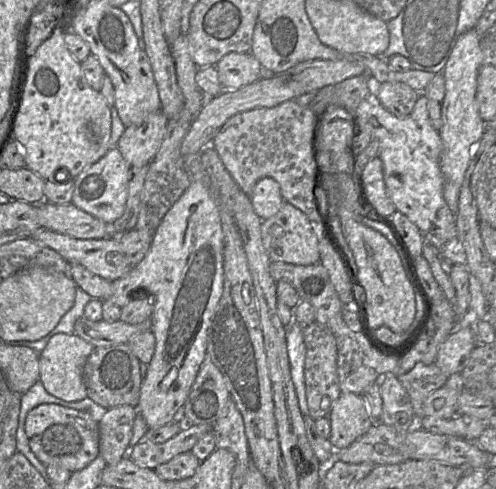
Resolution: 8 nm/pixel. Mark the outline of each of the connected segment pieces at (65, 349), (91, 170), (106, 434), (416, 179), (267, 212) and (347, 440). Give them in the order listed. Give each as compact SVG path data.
M58 333L52 336L43 351L39 353L39 380L46 391L67 402L86 398L87 389L83 381L83 368L94 348L92 344L75 333Z
M117 147L111 148L102 158L74 178L71 203L103 222L113 223L125 210L129 179L130 166Z
M131 405L112 407L106 411L99 424L99 455L107 465L118 463L129 453L130 439L137 408Z
M370 94L357 106L354 119L356 131L367 132L372 139L378 140L378 157L383 164L386 190L396 210L406 215L423 234L432 235L432 243L440 252L441 257L444 243L458 243L458 231L456 214L450 210L443 197L444 178L440 169L442 140L430 121L426 96L420 94L408 117L398 118L382 106L375 95Z
M270 177L257 181L250 194L250 200L254 211L262 220L274 216L285 202L278 182Z
M341 392L329 411L328 419L329 441L334 450L348 447L374 424L363 395L352 392Z

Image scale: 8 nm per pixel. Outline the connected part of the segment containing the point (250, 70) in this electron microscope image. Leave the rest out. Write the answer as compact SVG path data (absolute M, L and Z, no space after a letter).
M251 52L226 54L215 65L223 90L235 90L262 78L263 67Z

